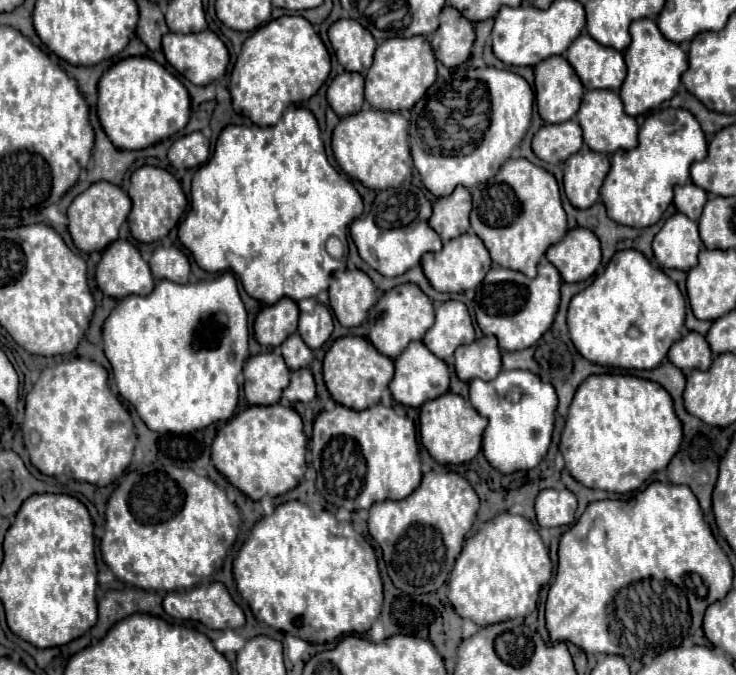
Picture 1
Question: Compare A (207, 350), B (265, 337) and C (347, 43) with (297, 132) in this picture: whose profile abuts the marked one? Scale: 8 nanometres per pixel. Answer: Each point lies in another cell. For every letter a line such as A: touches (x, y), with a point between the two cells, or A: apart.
A: touches (230, 272)
B: touches (281, 299)
C: apart

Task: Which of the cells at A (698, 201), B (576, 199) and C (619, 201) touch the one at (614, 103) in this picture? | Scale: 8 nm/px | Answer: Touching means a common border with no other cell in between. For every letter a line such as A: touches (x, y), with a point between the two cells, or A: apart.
A: apart
B: touches (596, 151)
C: touches (633, 147)

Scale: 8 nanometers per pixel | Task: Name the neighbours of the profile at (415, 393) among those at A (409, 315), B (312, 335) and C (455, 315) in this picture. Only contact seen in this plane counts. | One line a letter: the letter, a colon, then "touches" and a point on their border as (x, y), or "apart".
A: touches (406, 347)
B: apart
C: touches (432, 352)

